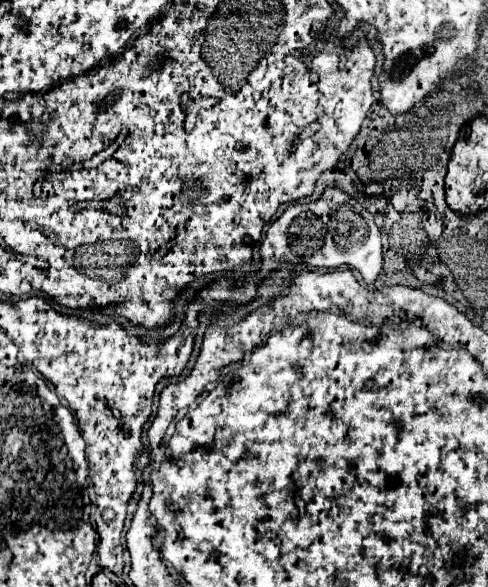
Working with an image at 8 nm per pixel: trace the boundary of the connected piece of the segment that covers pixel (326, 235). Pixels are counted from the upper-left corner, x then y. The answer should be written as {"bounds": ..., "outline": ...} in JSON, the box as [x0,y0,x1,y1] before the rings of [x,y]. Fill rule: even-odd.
{"bounds":[254,187,382,283],"outline":[[[326,187],[322,197],[316,201],[290,205],[276,221],[272,221],[270,229],[264,235],[264,241],[260,243],[260,255],[262,267],[254,275],[256,279],[266,277],[282,263],[298,263],[306,255],[314,255],[316,267],[354,267],[362,273],[366,283],[376,281],[382,271],[380,229],[376,227],[370,213],[354,197],[336,187]]]}

